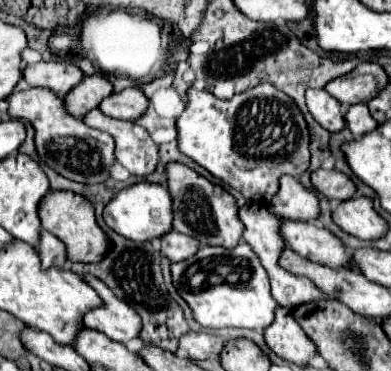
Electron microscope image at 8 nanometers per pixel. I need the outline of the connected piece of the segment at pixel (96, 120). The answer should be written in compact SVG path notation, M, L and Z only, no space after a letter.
M91 109L91 113L87 113L87 117L83 117L81 121L85 125L91 125L93 129L107 131L115 139L115 159L131 175L145 177L155 171L159 161L157 143L143 127L135 125L133 121L111 119L99 109Z

